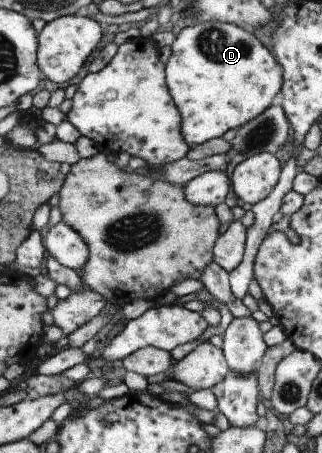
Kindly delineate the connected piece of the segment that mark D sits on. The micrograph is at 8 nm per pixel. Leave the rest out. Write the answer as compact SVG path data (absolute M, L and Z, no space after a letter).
M203 21L183 28L170 47L171 54L164 65L164 80L169 97L179 112L181 139L189 150L203 142L222 137L228 130L239 129L262 114L280 93L281 68L249 30L230 23Z

